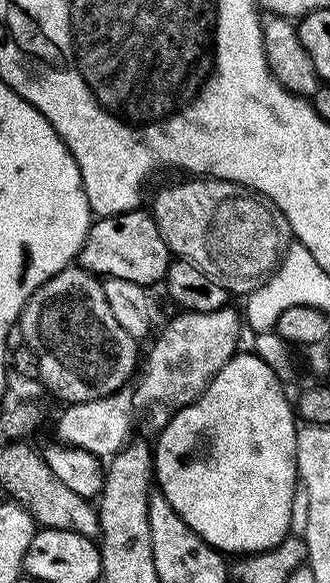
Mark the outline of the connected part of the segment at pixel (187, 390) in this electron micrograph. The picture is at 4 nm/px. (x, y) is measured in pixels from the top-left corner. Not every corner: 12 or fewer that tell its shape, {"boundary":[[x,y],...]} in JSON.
{"boundary":[[233,306],[169,320],[129,390],[68,405],[62,445],[110,458],[238,355]]}

